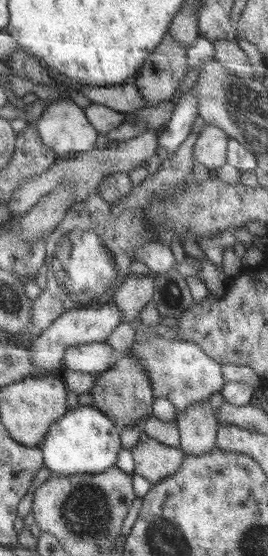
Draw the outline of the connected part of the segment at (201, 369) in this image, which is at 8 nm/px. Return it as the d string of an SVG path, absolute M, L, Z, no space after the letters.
M136 331L136 345L126 351L130 356L136 356L144 366L146 374L153 383L155 399L164 397L172 401L176 408L186 409L192 403L207 401L211 395L221 393L225 386L225 377L222 377L222 367L217 360L202 353L198 344L187 341L168 341L163 336L147 331Z

